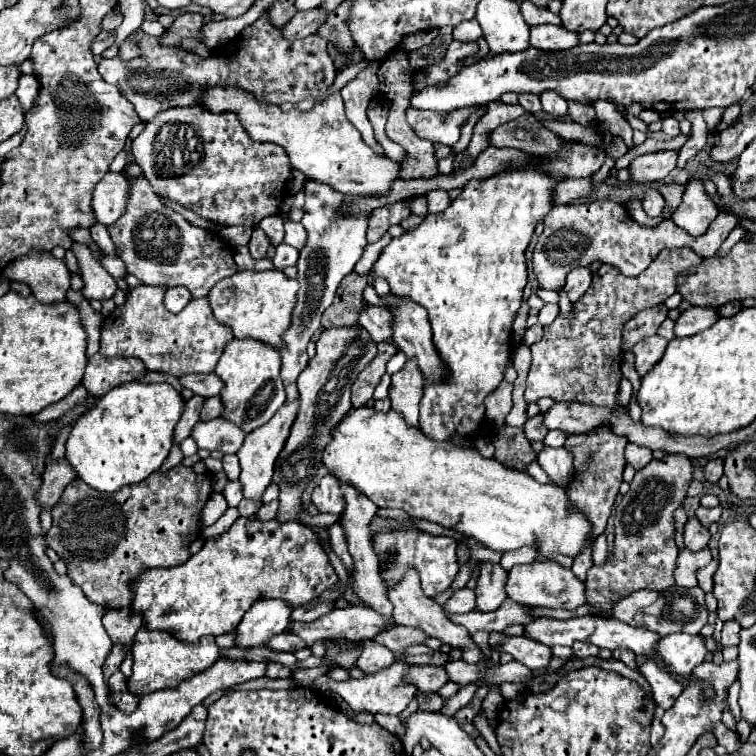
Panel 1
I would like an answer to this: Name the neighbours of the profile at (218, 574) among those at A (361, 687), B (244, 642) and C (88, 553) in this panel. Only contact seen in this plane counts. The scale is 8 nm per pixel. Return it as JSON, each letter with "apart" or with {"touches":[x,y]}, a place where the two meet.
{"A":"apart","B":{"touches":[257,601]},"C":{"touches":[151,569]}}

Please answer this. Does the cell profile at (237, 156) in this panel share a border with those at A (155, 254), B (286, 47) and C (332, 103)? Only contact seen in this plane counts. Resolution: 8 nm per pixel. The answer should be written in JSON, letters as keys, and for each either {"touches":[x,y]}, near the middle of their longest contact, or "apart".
{"A":{"touches":[151,186]},"B":{"touches":[172,107]},"C":{"touches":[248,132]}}

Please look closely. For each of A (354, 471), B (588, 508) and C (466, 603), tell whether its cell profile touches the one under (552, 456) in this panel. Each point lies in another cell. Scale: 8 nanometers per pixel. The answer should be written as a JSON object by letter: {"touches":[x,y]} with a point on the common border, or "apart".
{"A":{"touches":[556,484]},"B":{"touches":[573,458]},"C":"apart"}

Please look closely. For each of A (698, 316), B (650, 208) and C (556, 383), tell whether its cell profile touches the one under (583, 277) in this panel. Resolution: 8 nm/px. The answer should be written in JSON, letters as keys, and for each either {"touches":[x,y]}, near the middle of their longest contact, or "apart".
{"A":"apart","B":"apart","C":{"touches":[586,290]}}

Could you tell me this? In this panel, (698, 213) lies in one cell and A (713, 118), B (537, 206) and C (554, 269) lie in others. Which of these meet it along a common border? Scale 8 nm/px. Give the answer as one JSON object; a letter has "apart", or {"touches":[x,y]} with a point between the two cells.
{"A":"apart","B":"apart","C":{"touches":[688,232]}}

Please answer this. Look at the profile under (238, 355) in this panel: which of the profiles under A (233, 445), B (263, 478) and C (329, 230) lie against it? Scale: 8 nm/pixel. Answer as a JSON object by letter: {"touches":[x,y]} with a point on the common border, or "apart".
{"A":{"touches":[234,424]},"B":{"touches":[268,420]},"C":{"touches":[280,365]}}

